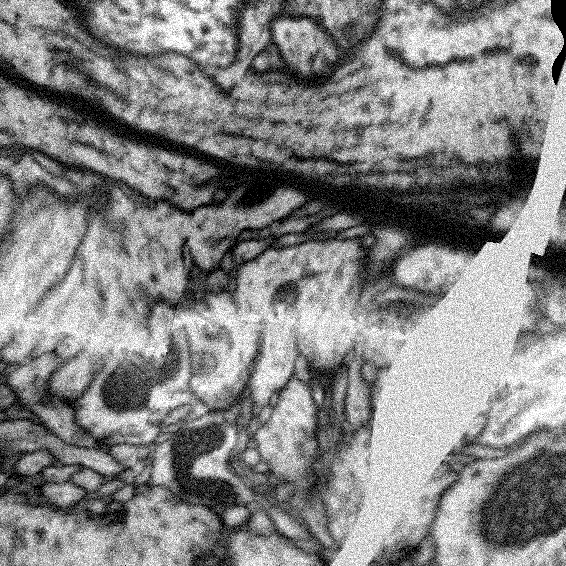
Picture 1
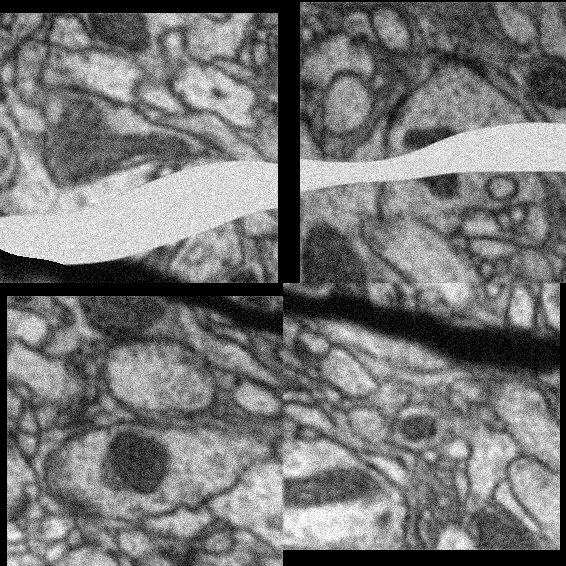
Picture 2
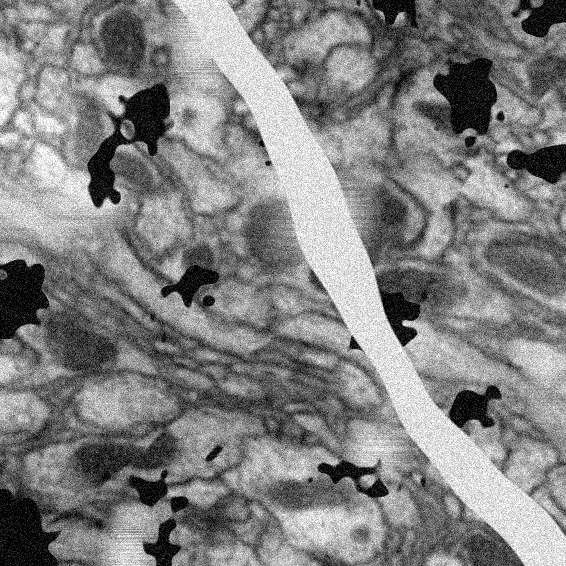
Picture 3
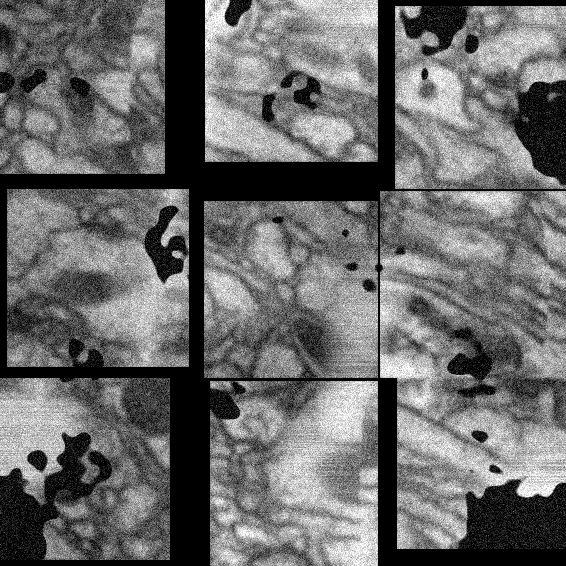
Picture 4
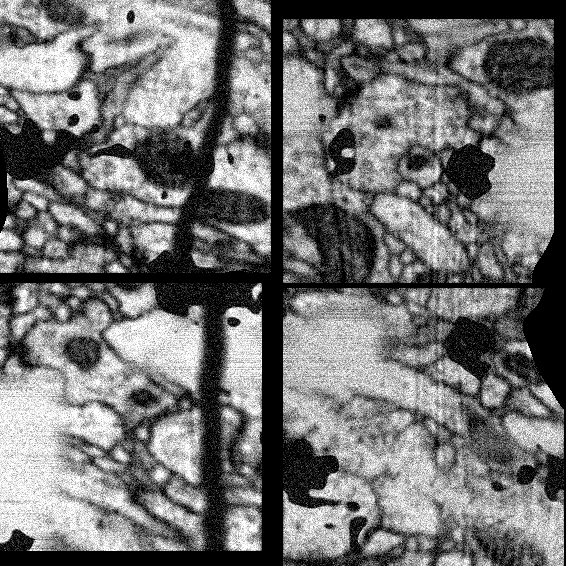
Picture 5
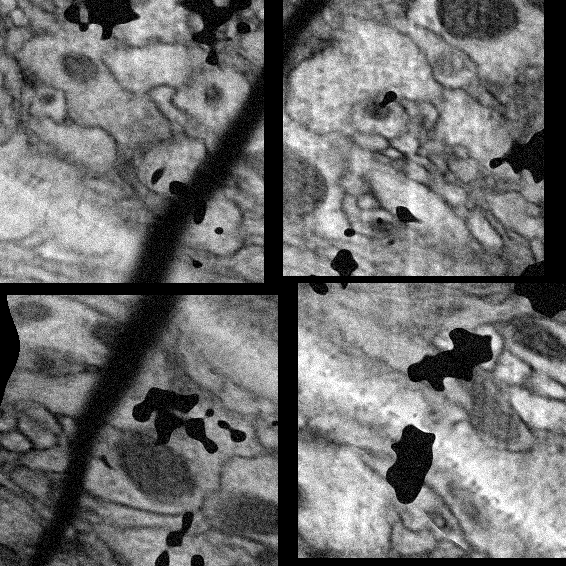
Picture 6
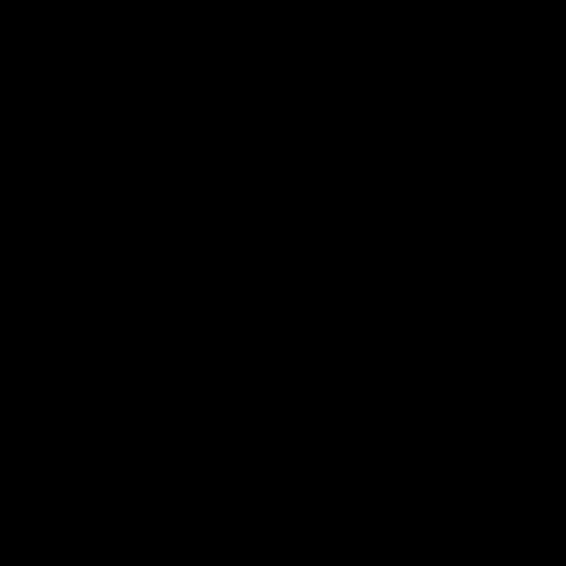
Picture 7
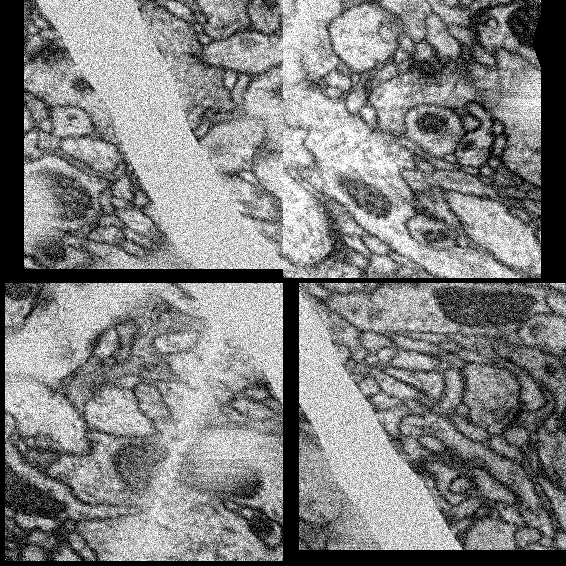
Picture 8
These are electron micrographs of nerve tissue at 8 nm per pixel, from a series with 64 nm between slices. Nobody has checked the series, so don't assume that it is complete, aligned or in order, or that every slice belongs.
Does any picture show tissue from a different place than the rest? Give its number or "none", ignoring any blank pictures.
1

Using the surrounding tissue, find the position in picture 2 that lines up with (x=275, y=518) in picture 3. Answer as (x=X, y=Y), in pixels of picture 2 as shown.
(x=275, y=548)

